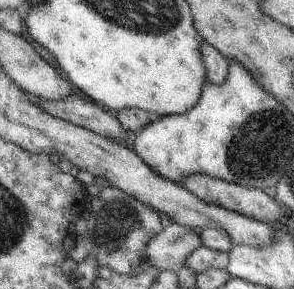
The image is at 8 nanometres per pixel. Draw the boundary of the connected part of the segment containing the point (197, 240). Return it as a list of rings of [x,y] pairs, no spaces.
[[[172,223],[163,228],[145,247],[145,266],[178,273],[185,266],[185,259],[201,244],[200,232],[189,226]]]

